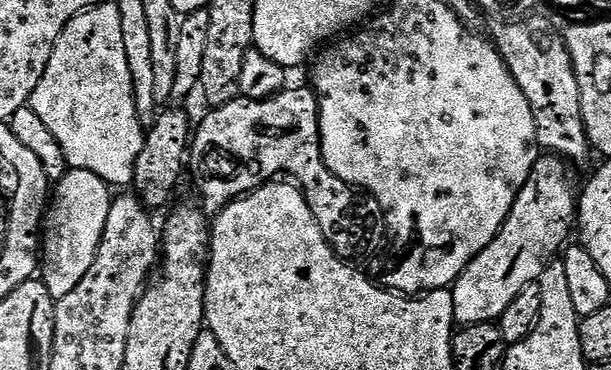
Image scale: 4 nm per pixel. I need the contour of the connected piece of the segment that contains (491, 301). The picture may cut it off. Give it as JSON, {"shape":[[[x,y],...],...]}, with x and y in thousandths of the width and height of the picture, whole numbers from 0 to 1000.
{"shape":[[[903,414],[885,416],[877,432],[867,478],[861,478],[861,500],[854,500],[809,651],[802,651],[802,662],[795,662],[795,673],[789,673],[789,684],[782,684],[782,695],[763,716],[736,778],[748,876],[817,865],[818,851],[828,846],[828,824],[835,824],[835,814],[841,814],[841,803],[848,803],[861,770],[879,762],[908,692],[903,686],[910,676],[912,686],[925,665],[923,643],[935,614],[938,622],[946,581],[946,538],[939,516],[936,527],[928,457],[925,432]]]}

